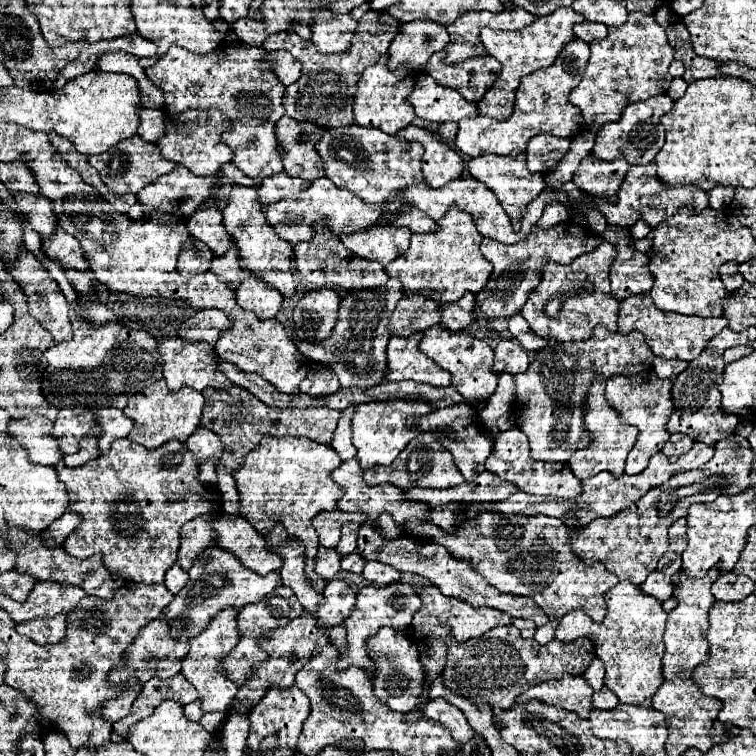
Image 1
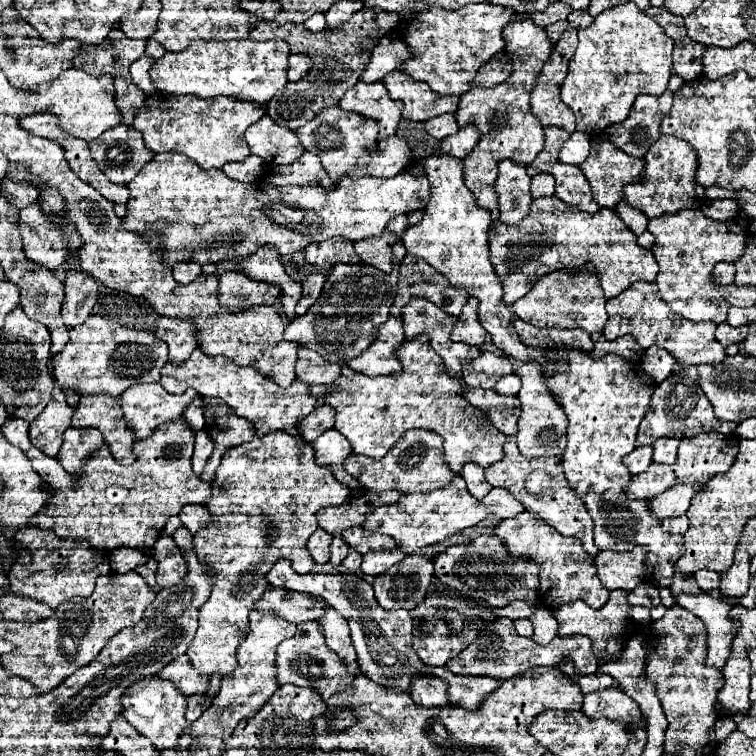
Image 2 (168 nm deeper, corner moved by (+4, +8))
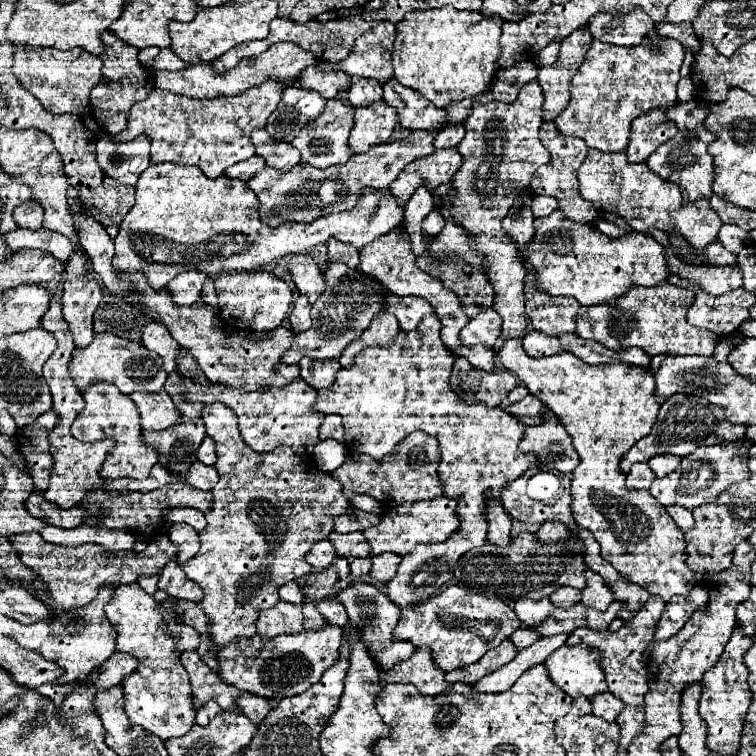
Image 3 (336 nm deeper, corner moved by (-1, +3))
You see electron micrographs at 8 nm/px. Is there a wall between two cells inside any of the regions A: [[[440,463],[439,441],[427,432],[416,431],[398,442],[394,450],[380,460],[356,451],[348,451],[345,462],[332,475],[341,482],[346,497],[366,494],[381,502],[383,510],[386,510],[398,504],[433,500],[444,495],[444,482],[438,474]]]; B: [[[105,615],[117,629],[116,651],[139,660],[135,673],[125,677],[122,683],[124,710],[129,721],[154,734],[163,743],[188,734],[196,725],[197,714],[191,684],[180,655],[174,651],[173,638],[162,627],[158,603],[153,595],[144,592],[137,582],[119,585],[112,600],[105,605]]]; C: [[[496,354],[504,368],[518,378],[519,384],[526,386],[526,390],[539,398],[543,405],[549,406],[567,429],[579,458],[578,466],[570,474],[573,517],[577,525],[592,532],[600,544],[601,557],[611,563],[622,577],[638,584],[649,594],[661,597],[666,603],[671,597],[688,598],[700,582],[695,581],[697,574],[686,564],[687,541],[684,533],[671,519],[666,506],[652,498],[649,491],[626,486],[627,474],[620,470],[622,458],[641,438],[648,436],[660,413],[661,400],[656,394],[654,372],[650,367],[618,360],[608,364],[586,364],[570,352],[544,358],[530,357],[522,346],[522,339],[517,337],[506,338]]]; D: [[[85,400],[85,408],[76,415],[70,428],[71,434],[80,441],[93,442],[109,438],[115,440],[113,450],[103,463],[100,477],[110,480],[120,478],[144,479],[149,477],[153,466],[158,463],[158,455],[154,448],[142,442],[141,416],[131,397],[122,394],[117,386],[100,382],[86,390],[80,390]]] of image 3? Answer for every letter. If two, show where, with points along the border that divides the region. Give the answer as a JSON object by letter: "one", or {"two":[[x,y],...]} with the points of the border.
{"A":"one","B":"one","C":"one","D":"one"}

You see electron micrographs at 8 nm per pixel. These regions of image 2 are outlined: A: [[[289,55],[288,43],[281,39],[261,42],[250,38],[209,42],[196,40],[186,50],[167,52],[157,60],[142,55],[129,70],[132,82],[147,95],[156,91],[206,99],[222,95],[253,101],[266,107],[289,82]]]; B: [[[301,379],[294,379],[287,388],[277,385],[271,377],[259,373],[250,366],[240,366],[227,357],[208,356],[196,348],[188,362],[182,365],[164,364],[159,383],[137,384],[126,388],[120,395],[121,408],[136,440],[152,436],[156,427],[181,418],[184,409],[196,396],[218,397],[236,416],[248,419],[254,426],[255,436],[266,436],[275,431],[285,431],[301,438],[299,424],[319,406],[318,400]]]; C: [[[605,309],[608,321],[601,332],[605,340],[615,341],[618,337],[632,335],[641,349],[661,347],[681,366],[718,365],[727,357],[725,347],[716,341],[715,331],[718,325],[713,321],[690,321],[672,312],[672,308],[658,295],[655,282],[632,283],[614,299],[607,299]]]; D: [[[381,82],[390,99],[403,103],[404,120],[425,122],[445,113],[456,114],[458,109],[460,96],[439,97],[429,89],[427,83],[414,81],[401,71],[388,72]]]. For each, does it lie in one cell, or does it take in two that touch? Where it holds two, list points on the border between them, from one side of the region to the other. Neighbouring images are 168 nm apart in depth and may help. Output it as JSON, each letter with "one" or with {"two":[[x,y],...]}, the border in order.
{"A":{"two":[[155,60],[148,69],[148,73],[156,90]]},"B":{"two":[[159,381],[159,384],[168,392],[180,393],[187,388],[191,388],[197,395]]},"C":"one","D":"one"}

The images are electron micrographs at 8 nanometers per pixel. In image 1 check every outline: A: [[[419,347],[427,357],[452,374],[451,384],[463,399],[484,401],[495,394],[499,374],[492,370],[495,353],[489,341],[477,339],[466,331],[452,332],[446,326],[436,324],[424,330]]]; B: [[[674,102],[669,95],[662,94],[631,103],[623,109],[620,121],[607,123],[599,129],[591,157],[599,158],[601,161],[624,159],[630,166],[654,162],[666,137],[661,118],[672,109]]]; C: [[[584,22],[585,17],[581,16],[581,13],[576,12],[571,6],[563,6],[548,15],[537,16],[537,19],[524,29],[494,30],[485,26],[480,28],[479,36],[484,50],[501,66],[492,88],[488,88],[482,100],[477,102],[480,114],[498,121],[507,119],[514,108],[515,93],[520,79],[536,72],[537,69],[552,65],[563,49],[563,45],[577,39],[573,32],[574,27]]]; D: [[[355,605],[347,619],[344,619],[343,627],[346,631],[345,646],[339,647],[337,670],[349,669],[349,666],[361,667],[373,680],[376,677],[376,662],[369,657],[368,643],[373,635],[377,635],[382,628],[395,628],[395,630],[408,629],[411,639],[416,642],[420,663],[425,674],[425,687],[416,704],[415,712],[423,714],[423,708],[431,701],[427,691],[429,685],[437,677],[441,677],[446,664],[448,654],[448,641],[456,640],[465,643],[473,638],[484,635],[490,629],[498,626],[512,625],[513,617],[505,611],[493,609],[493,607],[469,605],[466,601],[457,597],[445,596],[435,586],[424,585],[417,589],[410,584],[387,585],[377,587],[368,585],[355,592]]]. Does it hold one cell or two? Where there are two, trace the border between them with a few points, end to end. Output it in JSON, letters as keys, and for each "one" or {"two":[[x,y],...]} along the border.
{"A":"one","B":"one","C":"one","D":{"two":[[418,589],[416,594],[420,600],[420,605],[413,613],[408,628]]}}

